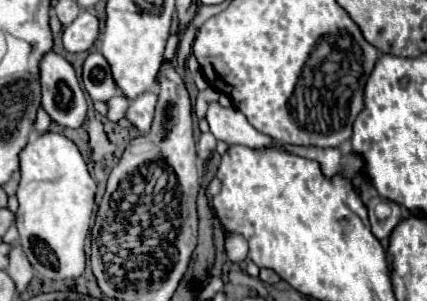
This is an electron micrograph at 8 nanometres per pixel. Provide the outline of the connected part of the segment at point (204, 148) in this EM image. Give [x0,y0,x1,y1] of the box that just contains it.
[197,133,215,161]

